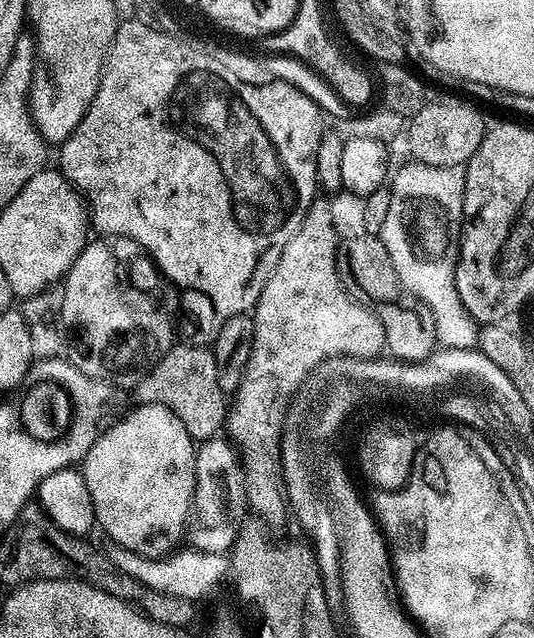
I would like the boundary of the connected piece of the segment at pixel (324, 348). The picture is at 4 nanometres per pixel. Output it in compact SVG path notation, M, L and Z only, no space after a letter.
M317 197L312 200L298 233L294 233L286 249L282 249L278 257L278 265L274 265L256 306L251 312L250 357L240 377L240 384L231 396L231 407L226 415L226 431L228 427L226 435L234 444L239 462L242 464L244 495L248 498L248 507L258 518L264 519L268 527L282 526L284 518L288 519L290 515L281 480L277 478L281 474L279 461L281 423L284 422L289 400L311 371L321 366L320 362L323 359L331 361L336 355L346 355L356 359L374 359L385 350L382 321L378 321L374 312L366 310L363 305L353 301L338 277L336 272L338 246L336 219L332 216L331 205L323 198Z

